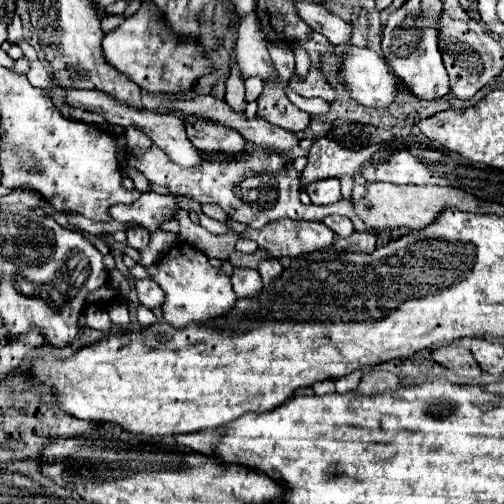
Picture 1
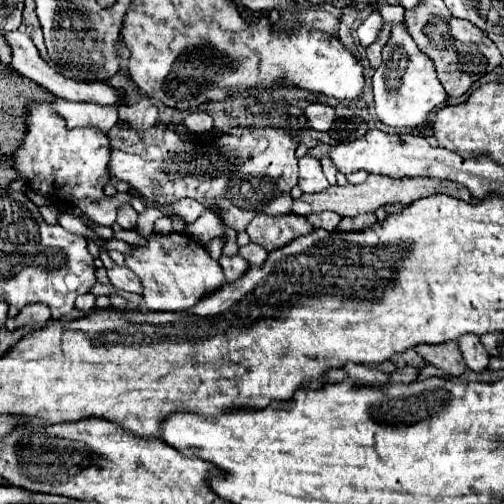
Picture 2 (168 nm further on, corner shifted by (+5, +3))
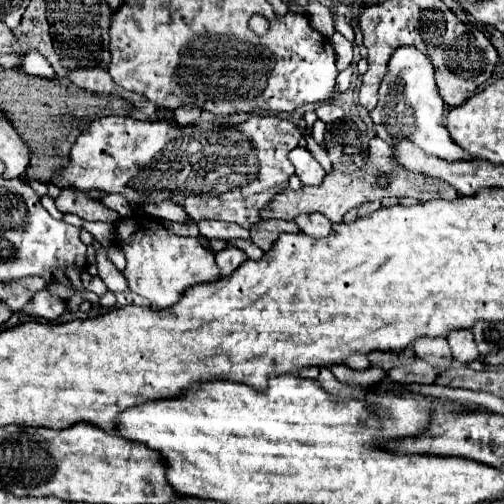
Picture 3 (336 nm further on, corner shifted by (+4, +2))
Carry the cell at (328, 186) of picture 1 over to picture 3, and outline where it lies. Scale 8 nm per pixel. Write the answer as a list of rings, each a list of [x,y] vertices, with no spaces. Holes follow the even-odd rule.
[[[302,146],[294,148],[294,150],[288,154],[288,158],[290,158],[290,162],[294,164],[296,176],[302,180],[304,186],[318,186],[318,184],[322,184],[326,172],[324,172],[324,168],[314,160],[314,156],[312,156],[306,148],[302,148]]]

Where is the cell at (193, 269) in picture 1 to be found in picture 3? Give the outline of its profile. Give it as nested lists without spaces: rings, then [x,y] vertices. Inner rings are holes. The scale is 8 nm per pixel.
[[[140,216],[122,218],[116,228],[124,228],[124,222],[130,224],[130,219],[138,221],[138,228],[122,241],[122,252],[126,256],[124,276],[128,280],[128,288],[142,298],[150,300],[156,308],[168,308],[182,298],[182,292],[200,282],[214,282],[220,278],[218,266],[214,262],[214,252],[202,244],[200,238],[184,238],[176,236],[168,228],[158,222]]]

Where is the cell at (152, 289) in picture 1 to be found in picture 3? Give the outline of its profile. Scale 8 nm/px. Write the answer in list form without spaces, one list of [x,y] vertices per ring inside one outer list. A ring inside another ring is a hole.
[[[104,246],[96,252],[96,266],[98,266],[98,276],[108,286],[110,292],[128,292],[128,284],[126,284],[124,274],[108,260]]]

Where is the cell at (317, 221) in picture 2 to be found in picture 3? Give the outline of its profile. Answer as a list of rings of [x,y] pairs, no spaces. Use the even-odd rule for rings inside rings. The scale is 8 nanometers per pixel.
[[[302,214],[298,218],[294,218],[294,222],[298,224],[300,232],[312,236],[312,238],[324,238],[326,234],[330,234],[330,226],[332,222],[324,216],[324,214]]]

